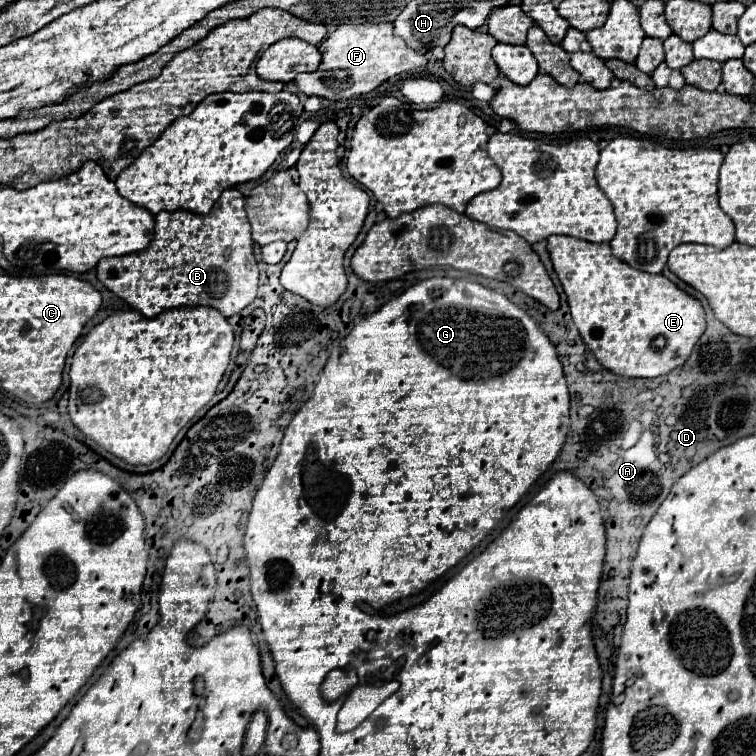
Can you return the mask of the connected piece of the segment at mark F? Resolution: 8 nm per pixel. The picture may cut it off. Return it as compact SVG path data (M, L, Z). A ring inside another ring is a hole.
M341 24L329 34L329 50L323 52L323 60L315 72L303 72L295 76L295 86L307 96L319 96L329 100L355 98L373 92L381 82L391 76L409 72L417 66L417 54L405 46L405 42L393 36L391 24Z

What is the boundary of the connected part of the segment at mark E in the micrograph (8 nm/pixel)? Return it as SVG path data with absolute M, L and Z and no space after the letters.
M549 236L547 250L567 294L573 322L601 366L613 374L631 378L655 378L683 366L693 346L705 332L705 310L697 298L677 288L663 274L649 274L619 260L611 254L609 244L593 244L571 236Z

